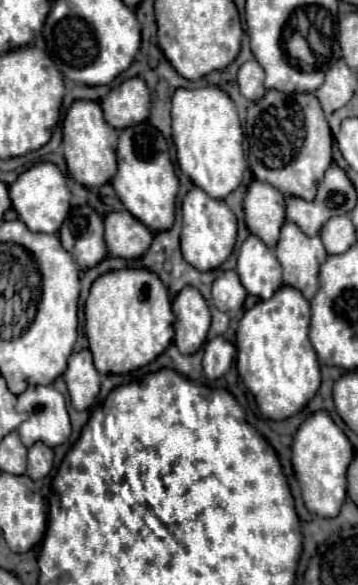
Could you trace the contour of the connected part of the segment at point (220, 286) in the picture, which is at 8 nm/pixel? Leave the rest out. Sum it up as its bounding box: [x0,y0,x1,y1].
[213,271,247,311]

